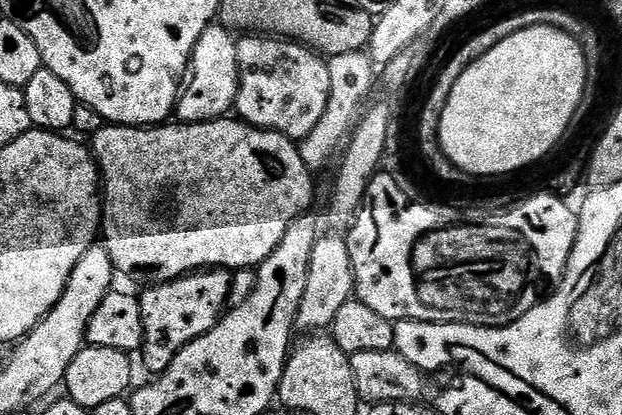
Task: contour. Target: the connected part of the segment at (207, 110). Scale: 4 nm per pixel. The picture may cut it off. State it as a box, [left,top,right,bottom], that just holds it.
[175,23,241,122]

